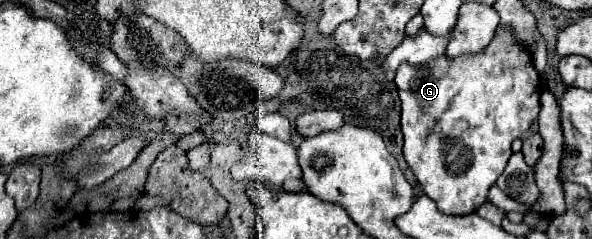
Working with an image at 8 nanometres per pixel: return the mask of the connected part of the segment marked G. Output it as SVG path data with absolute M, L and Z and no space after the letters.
M498 27L494 41L482 55L460 57L446 61L440 57L430 65L414 67L400 65L396 73L396 85L402 101L402 133L404 133L404 159L414 171L422 191L438 205L442 213L464 215L476 213L486 201L490 187L504 171L508 157L512 155L512 141L530 129L532 121L540 113L540 75L532 65L532 57L514 41L510 29Z

